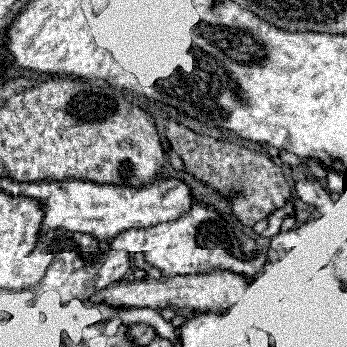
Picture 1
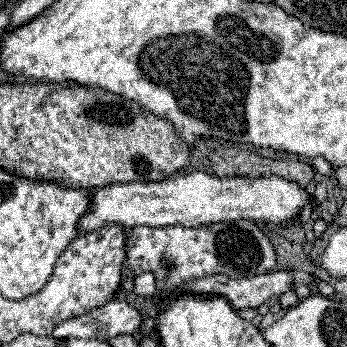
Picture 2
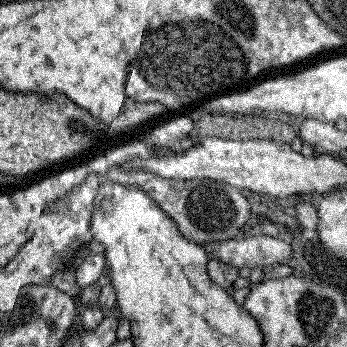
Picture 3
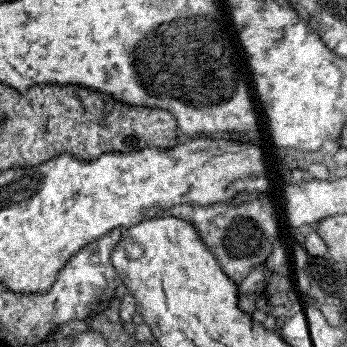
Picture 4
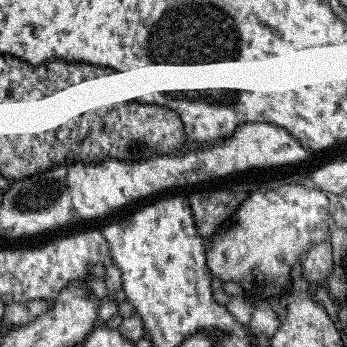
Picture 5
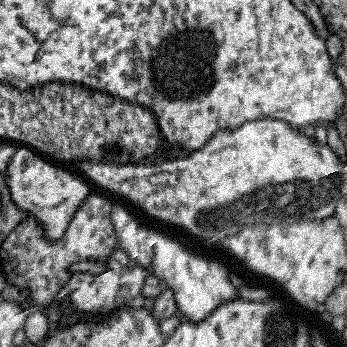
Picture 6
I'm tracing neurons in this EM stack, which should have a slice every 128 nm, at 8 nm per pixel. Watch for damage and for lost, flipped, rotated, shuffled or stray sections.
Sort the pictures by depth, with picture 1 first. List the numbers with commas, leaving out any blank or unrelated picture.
1, 2, 3, 4, 5, 6

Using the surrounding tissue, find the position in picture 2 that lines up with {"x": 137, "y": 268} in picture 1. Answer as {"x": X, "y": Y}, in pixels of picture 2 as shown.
{"x": 131, "y": 276}

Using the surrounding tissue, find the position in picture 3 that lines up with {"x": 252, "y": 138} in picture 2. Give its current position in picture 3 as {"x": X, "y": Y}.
{"x": 236, "y": 103}

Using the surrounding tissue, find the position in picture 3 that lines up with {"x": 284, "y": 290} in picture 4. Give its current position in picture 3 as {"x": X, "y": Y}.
{"x": 248, "y": 264}

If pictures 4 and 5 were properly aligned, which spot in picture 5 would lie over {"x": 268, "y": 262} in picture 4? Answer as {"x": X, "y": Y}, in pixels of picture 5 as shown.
{"x": 251, "y": 248}

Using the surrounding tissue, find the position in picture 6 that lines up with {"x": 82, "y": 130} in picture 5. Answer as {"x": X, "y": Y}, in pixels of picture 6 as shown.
{"x": 65, "y": 129}

